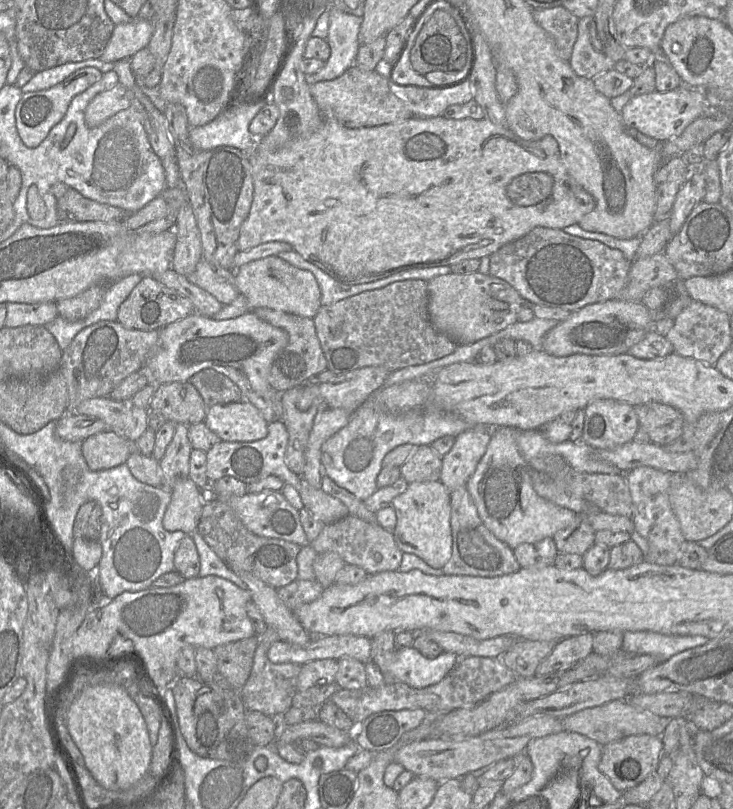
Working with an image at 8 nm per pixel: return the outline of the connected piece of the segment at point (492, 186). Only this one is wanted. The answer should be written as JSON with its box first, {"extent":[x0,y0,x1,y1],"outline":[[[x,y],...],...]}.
{"extent":[237,115,595,284],"outline":[[[442,115],[434,118],[421,118],[413,116],[401,122],[365,128],[346,128],[339,124],[336,119],[327,118],[318,131],[314,132],[308,137],[294,141],[275,152],[259,153],[258,151],[253,149],[252,152],[249,153],[249,161],[253,177],[254,193],[249,214],[240,227],[240,233],[237,240],[238,250],[245,251],[267,242],[285,242],[290,244],[293,248],[293,251],[300,254],[306,261],[317,266],[322,271],[333,277],[335,280],[345,284],[366,284],[382,278],[386,278],[401,271],[406,271],[408,269],[452,266],[464,260],[481,259],[485,256],[492,255],[502,246],[525,236],[535,227],[564,229],[567,226],[578,224],[583,216],[591,212],[595,207],[595,200],[593,196],[589,194],[586,190],[584,190],[583,187],[578,184],[575,179],[572,178],[567,172],[565,166],[561,161],[558,143],[555,138],[553,138],[551,135],[546,135],[537,141],[526,141],[515,135],[514,132],[512,132],[507,126],[496,125],[486,118],[480,120],[472,118],[457,120],[447,119],[444,118]]]}

